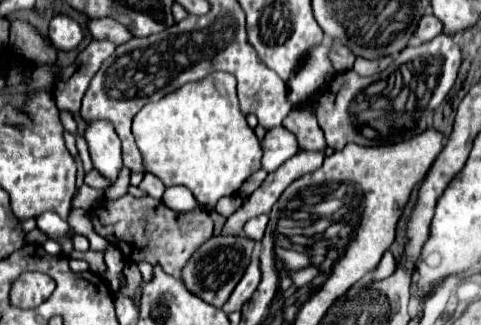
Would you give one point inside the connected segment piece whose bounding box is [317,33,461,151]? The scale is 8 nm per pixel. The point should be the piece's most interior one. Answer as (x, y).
(393, 106)

